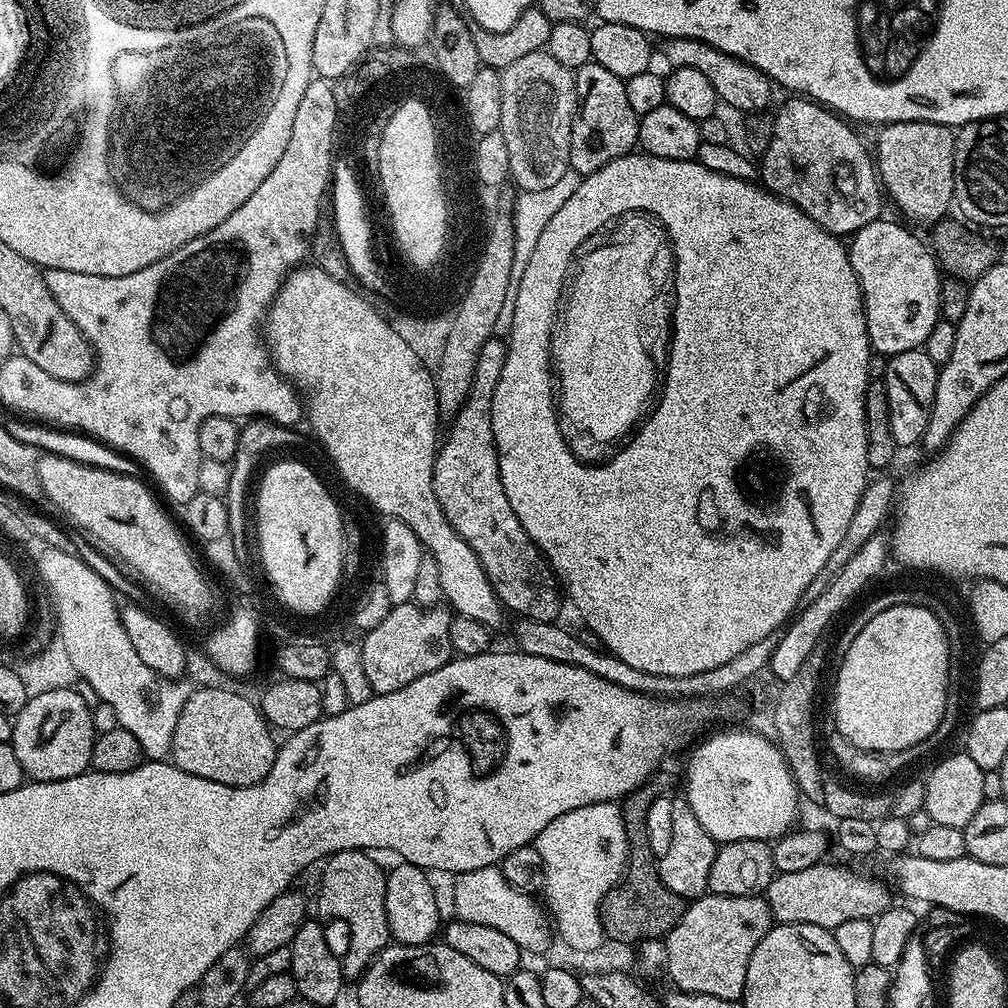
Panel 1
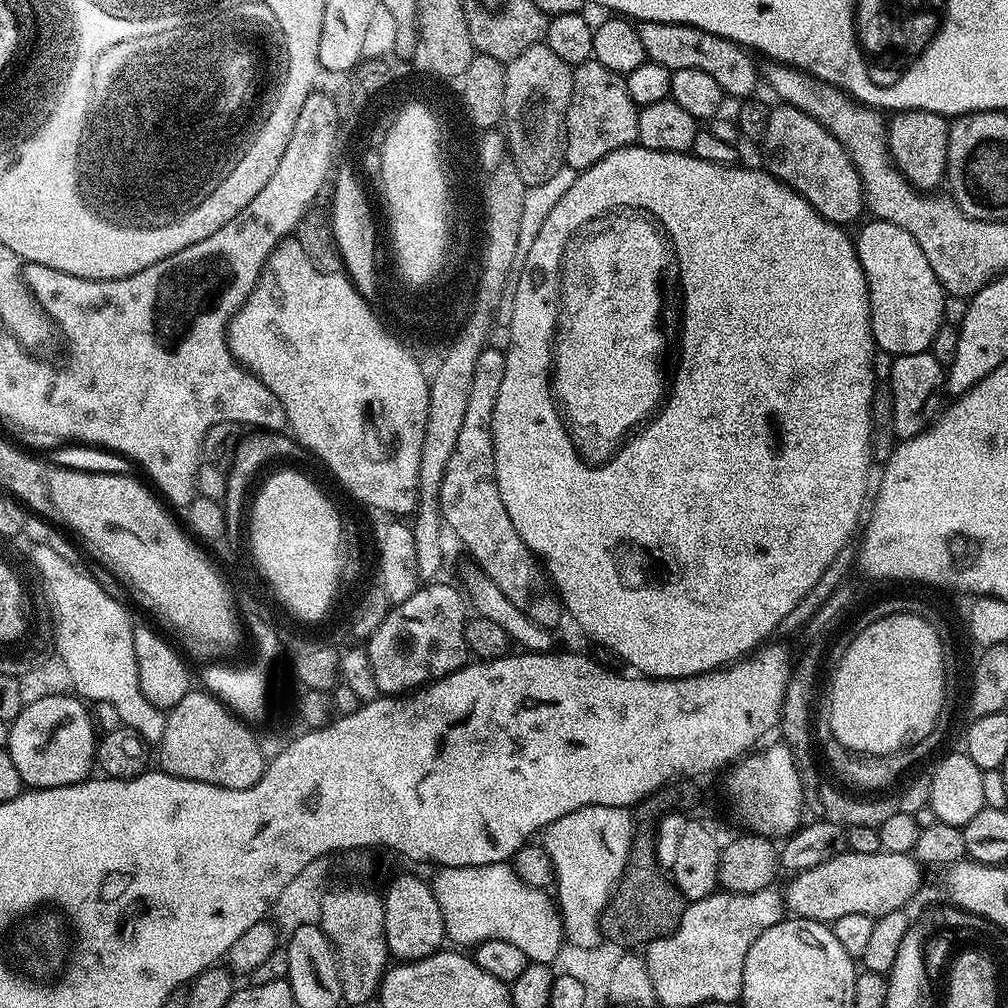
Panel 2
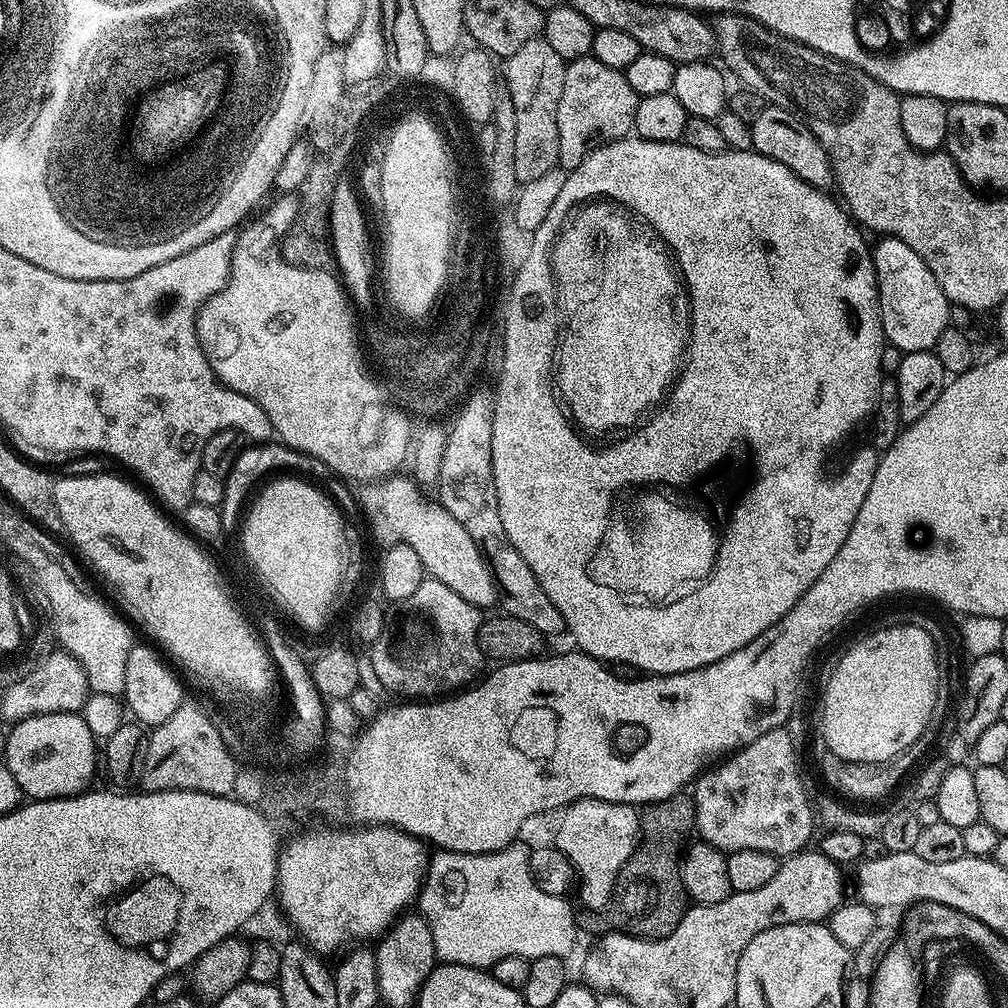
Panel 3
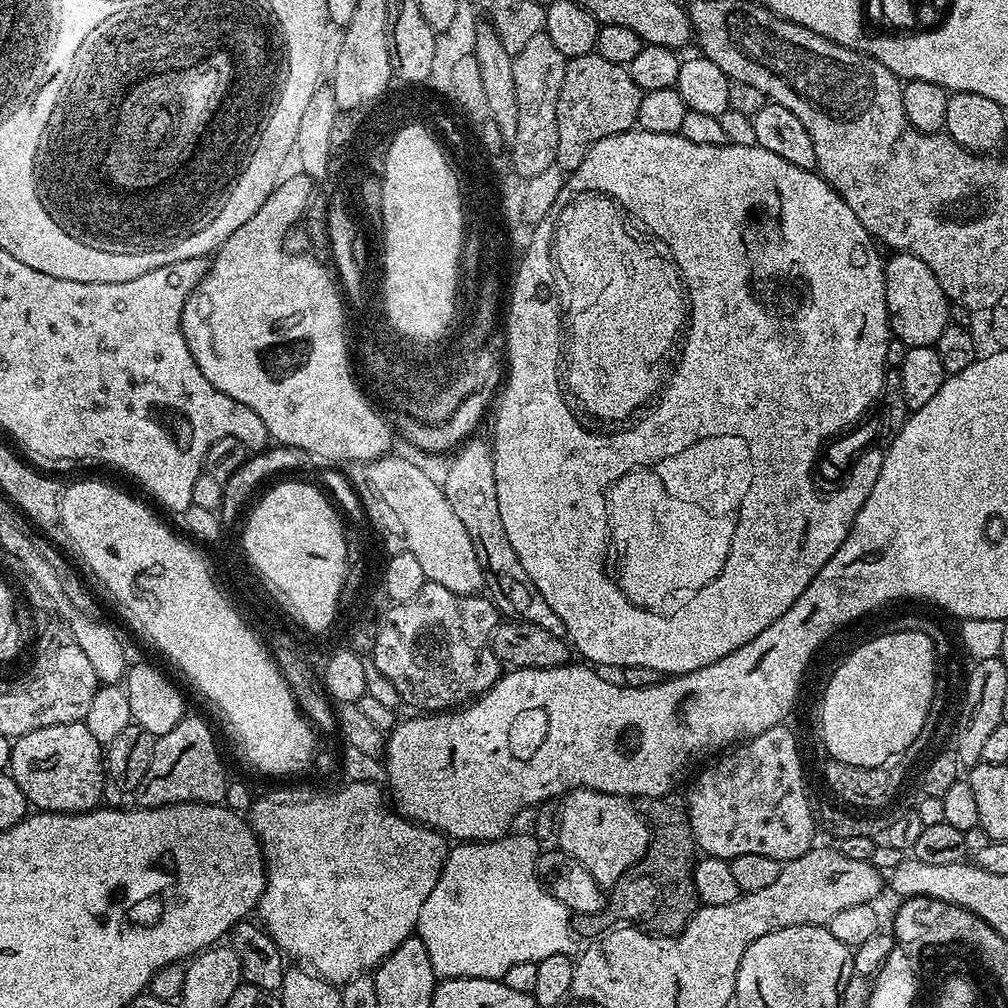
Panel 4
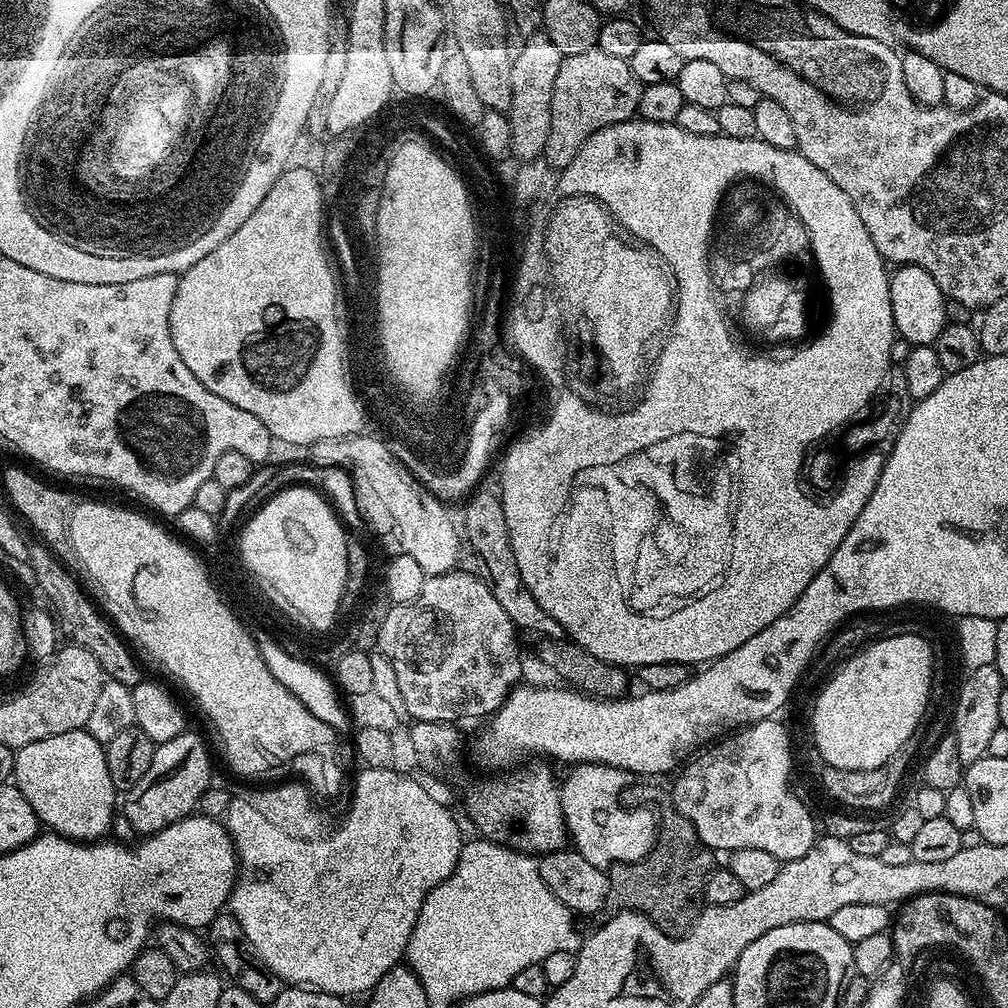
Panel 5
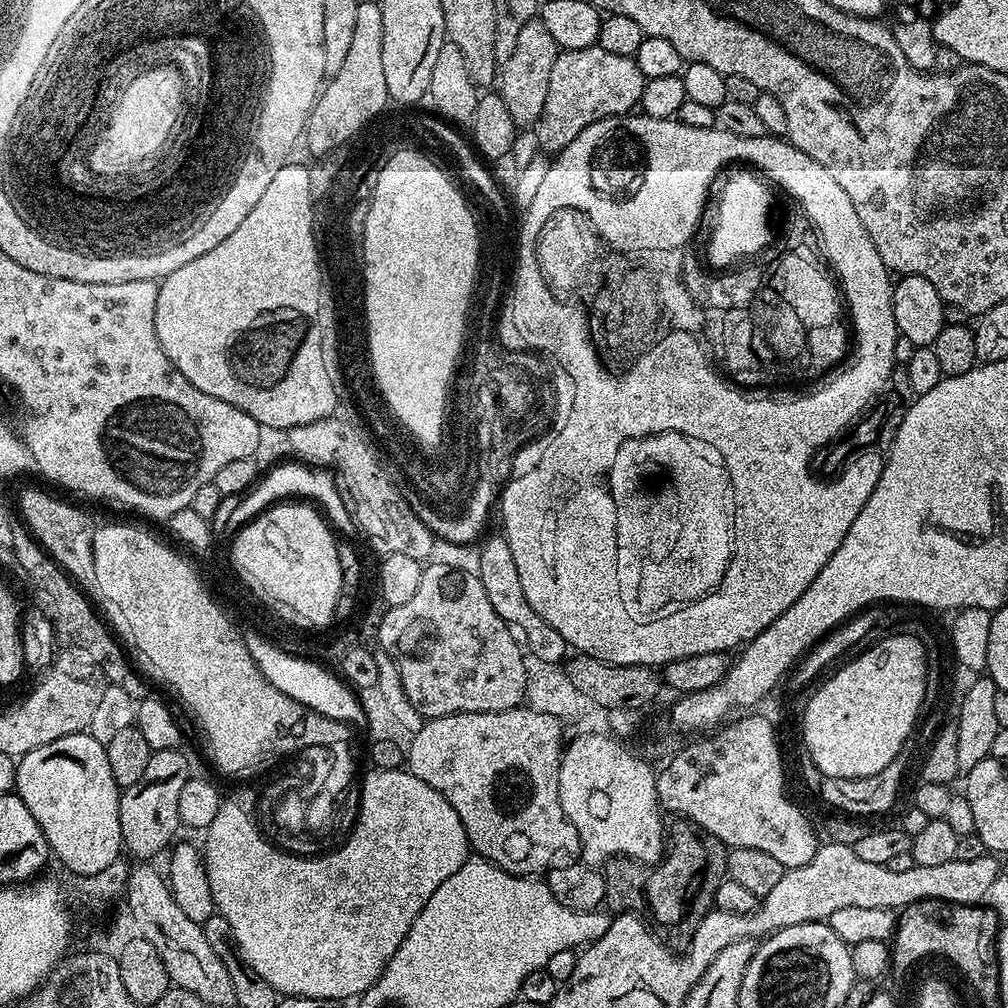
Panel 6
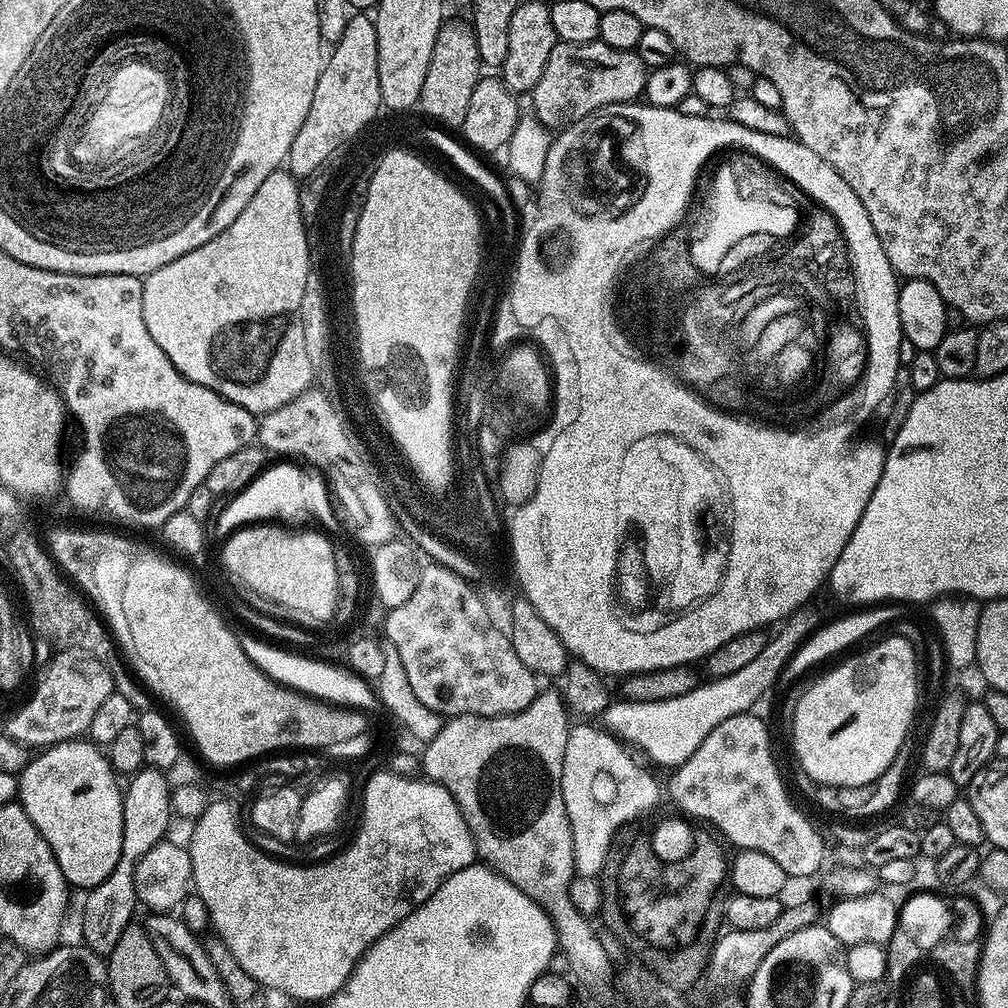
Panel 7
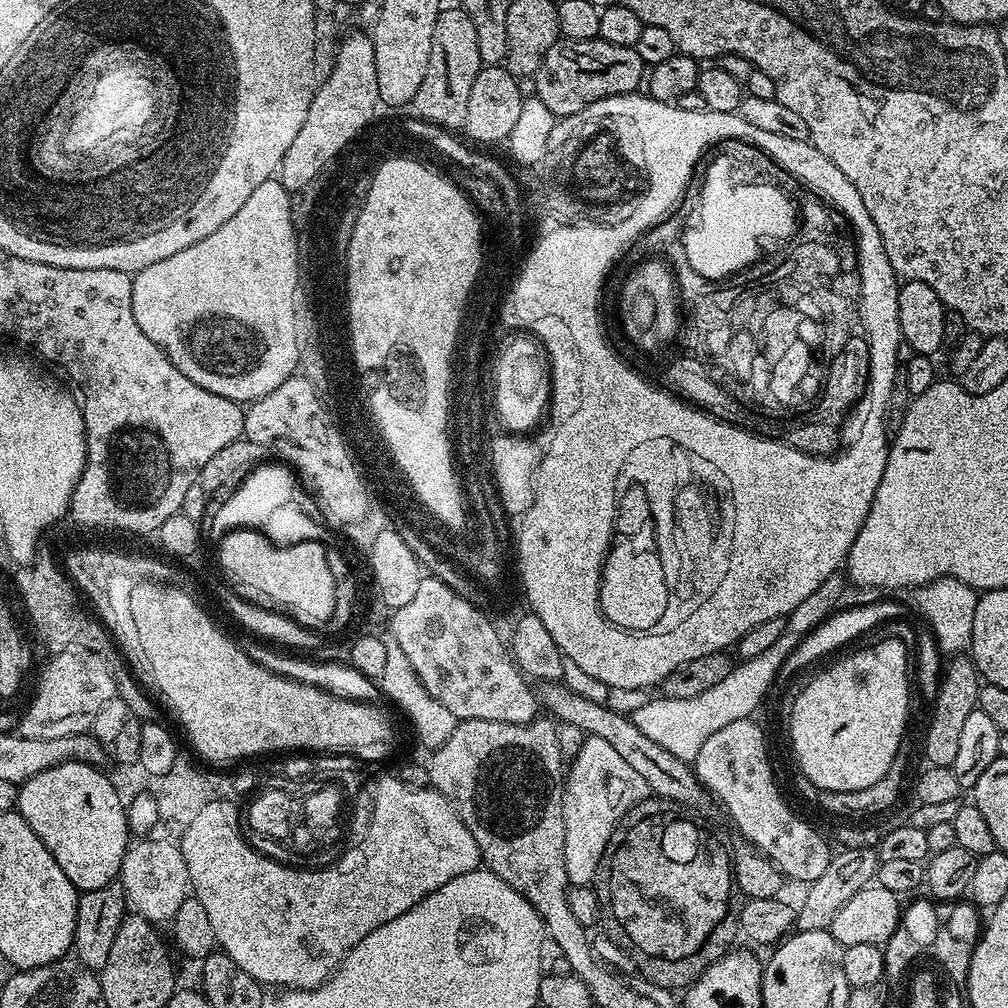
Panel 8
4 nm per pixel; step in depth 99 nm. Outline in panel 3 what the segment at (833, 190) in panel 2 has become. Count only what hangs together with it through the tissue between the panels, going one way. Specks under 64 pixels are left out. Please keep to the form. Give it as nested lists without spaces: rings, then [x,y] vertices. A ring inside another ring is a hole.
[[[765,106],[762,114],[754,118],[750,125],[752,130],[752,146],[755,151],[762,153],[766,158],[774,158],[774,162],[782,162],[786,170],[790,170],[802,182],[821,190],[833,187],[834,177],[832,163],[822,146],[822,142],[805,124],[796,113],[789,108]]]

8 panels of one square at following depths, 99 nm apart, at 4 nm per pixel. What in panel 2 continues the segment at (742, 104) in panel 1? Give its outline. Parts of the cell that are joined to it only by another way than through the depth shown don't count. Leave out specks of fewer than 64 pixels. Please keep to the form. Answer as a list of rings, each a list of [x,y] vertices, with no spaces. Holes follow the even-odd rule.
[[[645,20],[639,25],[639,30],[644,55],[651,63],[666,66],[673,72],[706,70],[706,74],[710,74],[710,78],[714,78],[714,82],[718,82],[718,86],[722,86],[722,90],[729,97],[748,98],[755,93],[752,91],[756,88],[756,80],[758,84],[758,66],[756,68],[751,60],[753,57],[734,41],[689,24]]]

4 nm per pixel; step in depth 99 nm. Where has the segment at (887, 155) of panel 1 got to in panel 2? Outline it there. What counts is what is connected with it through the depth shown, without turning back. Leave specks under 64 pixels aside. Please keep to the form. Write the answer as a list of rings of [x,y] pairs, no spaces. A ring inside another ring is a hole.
[[[906,108],[895,113],[888,126],[888,148],[900,173],[918,190],[936,190],[945,179],[949,117],[939,116],[930,110]]]

